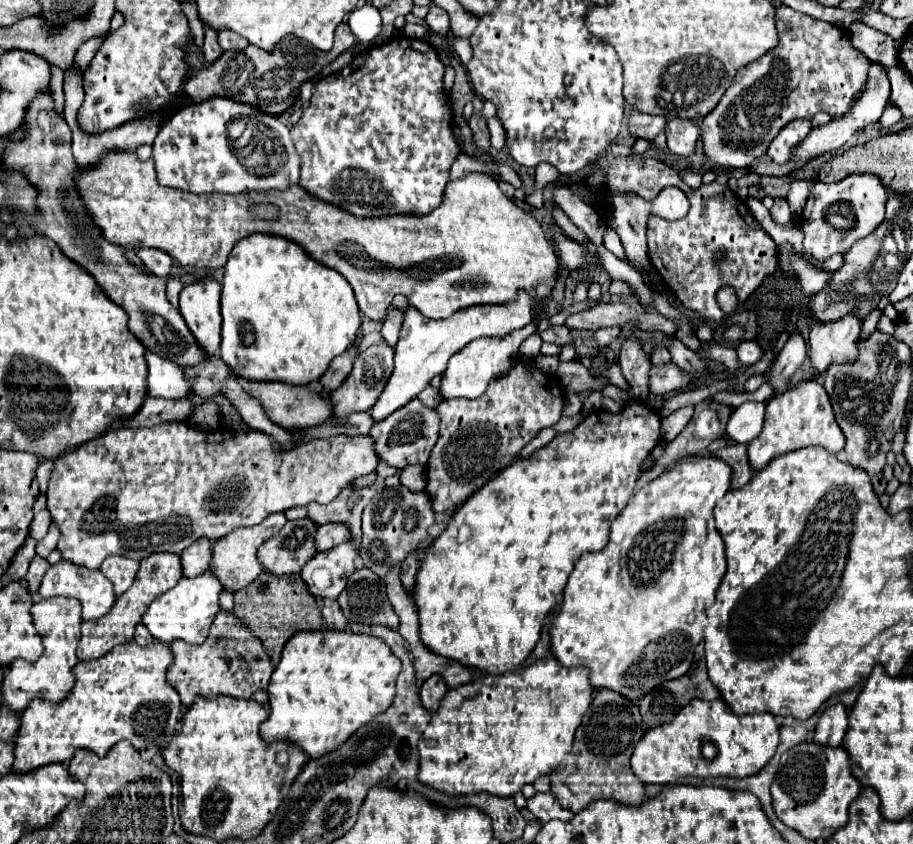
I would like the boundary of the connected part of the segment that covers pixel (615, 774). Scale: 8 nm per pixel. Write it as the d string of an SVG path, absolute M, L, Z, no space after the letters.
M596 692L590 708L586 710L576 736L574 748L564 762L550 774L552 792L556 794L562 808L570 812L584 810L594 800L616 800L620 804L638 806L644 802L644 784L630 768L630 756L642 738L642 720L638 706L616 692Z

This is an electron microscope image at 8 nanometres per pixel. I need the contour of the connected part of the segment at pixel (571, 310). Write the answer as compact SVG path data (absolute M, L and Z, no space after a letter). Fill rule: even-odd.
M587 300L568 307L563 307L559 312L550 317L550 326L563 325L565 324L565 320L568 316L575 314L576 312L581 312L582 310L587 310L589 308L591 308L591 306Z

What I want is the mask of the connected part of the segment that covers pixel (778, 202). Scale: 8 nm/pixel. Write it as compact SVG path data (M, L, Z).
M774 198L774 206L770 208L770 216L776 224L790 224L792 222L792 212L788 208L786 198Z

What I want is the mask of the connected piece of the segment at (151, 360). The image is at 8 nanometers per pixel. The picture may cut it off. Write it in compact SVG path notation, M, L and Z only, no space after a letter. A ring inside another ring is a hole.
M150 350L146 352L146 362L148 362L148 396L182 400L194 392L192 384L184 380L182 366Z

